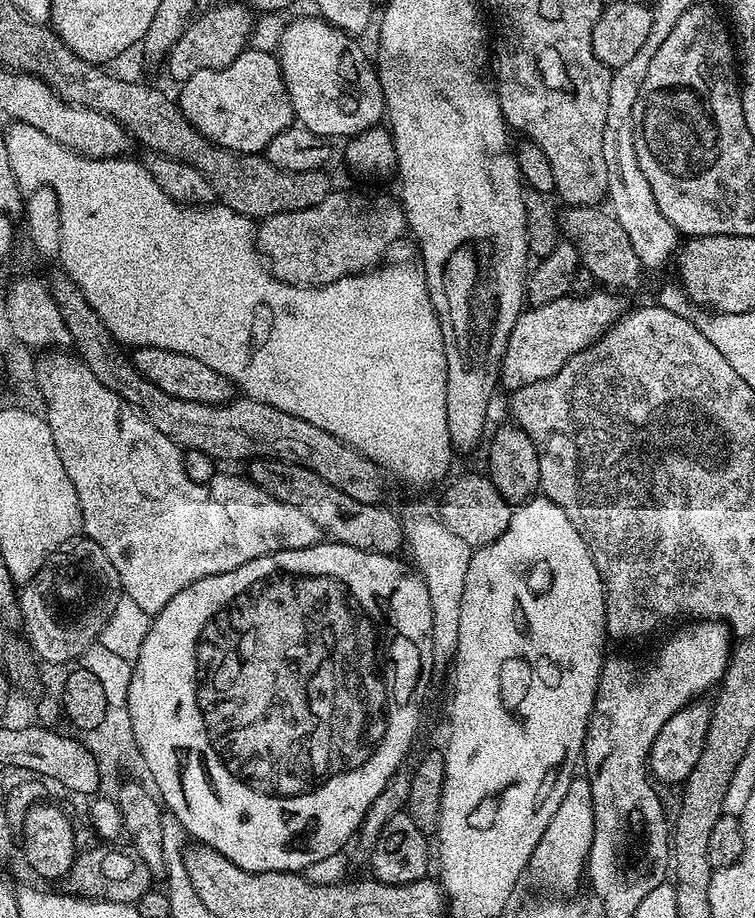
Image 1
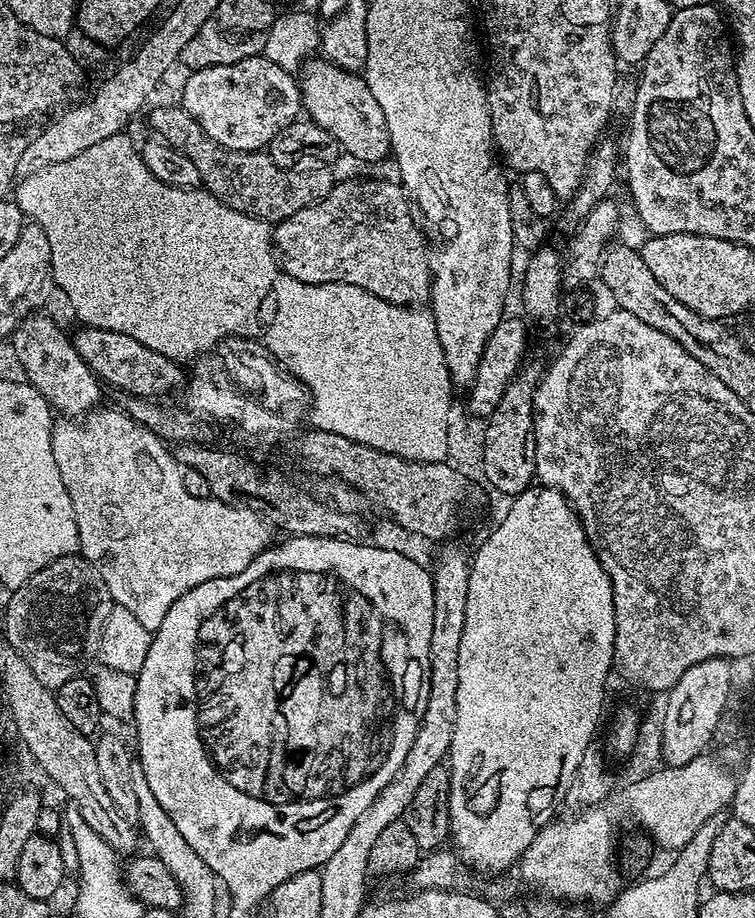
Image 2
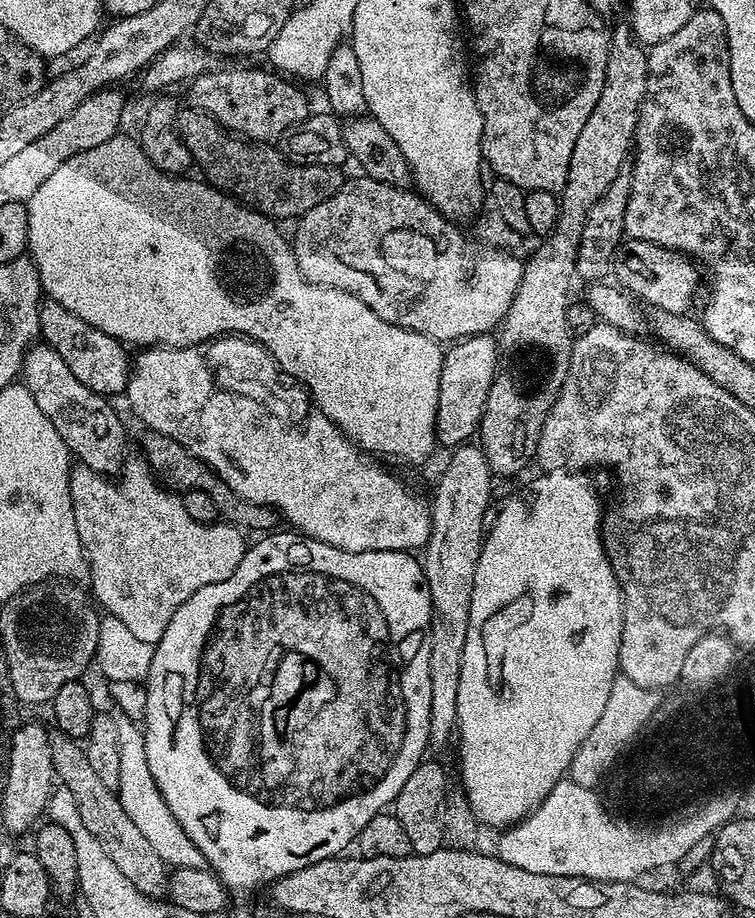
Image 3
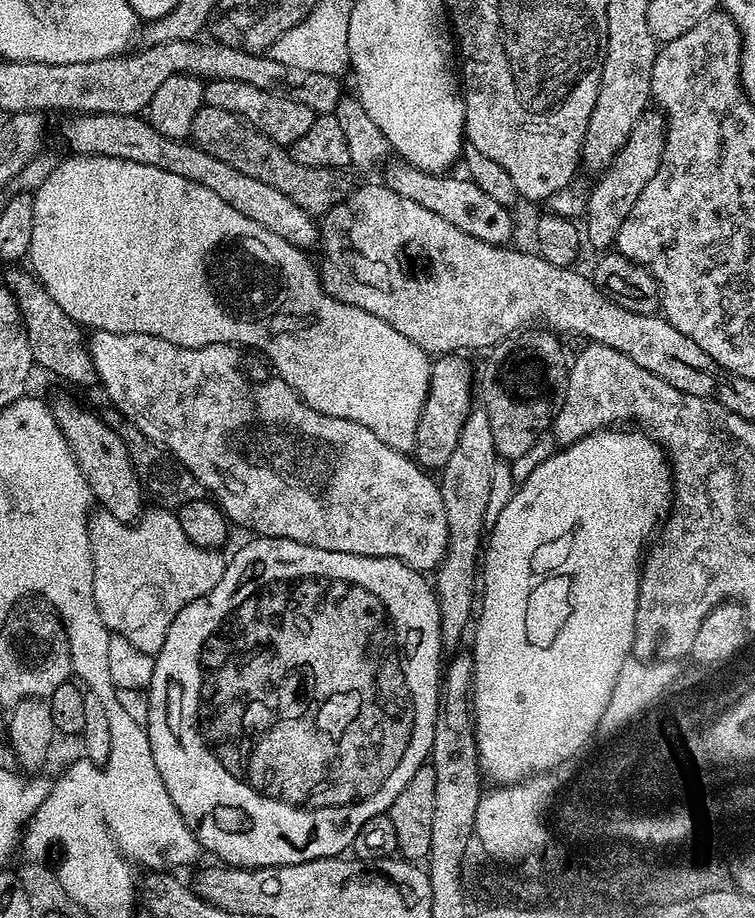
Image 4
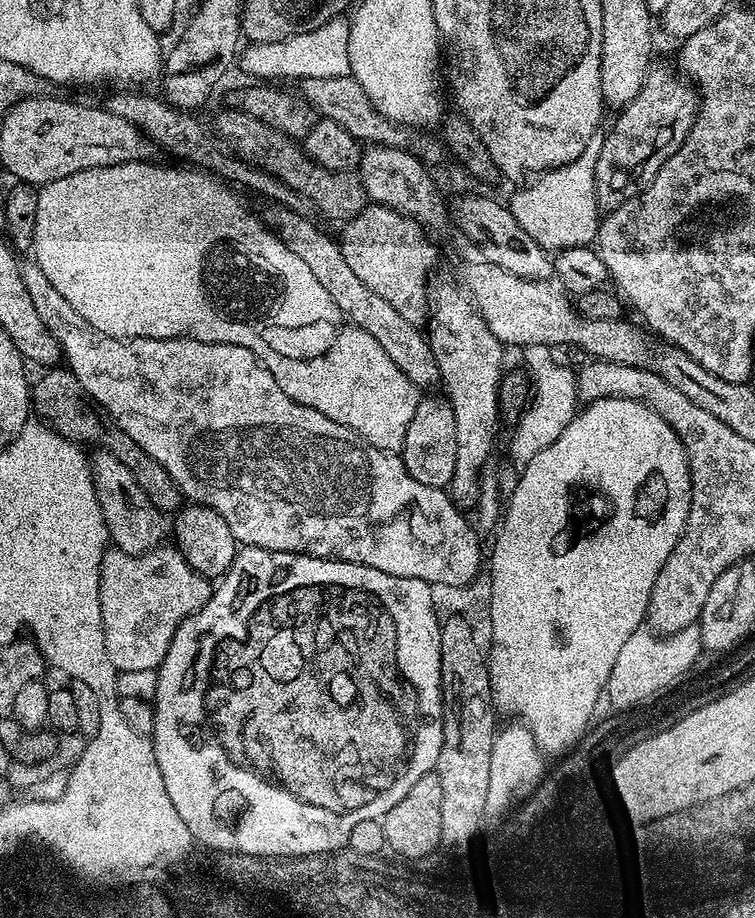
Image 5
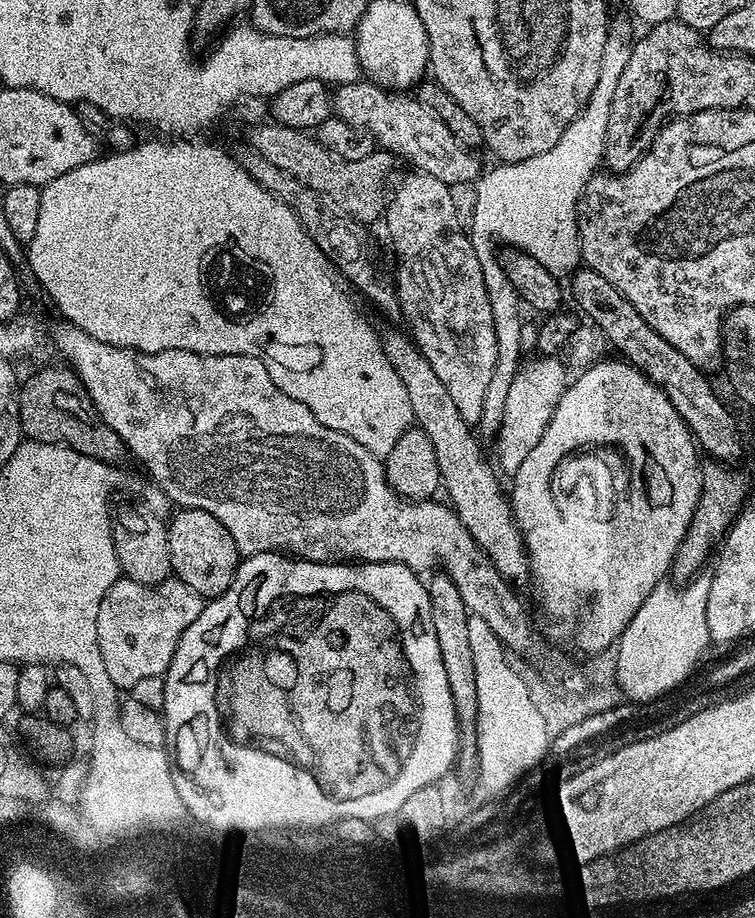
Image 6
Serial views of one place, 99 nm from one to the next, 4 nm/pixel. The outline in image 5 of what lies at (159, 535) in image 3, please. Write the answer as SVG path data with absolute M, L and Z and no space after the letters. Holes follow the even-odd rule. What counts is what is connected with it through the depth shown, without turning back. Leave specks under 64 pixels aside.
M115 546L109 547L105 551L102 562L100 563L100 600L102 610L102 626L105 634L105 653L109 655L110 662L116 667L117 672L125 672L126 670L157 670L160 663L166 658L166 650L170 650L170 642L174 638L176 628L186 619L187 616L193 616L198 610L202 610L202 606L206 606L206 602L212 597L213 585L209 583L205 577L199 576L198 573L188 565L186 558L175 547L169 546L157 547L155 550L131 556L131 554L123 552Z

